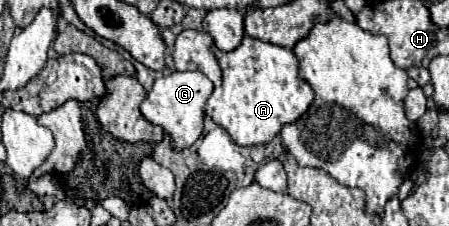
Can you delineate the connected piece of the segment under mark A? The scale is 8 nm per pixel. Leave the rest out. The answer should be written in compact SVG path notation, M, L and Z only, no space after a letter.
M243 37L241 45L229 53L211 47L217 57L223 83L205 103L205 115L221 125L237 145L259 145L273 141L281 127L295 123L313 103L313 89L299 79L299 63L291 49Z

